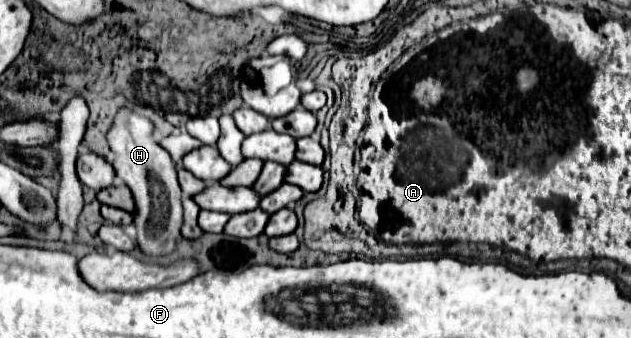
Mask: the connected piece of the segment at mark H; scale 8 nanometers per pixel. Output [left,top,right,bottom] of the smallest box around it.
[106,107,182,255]

